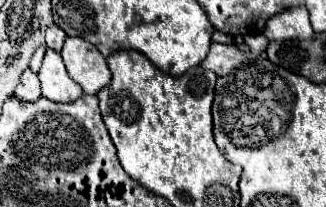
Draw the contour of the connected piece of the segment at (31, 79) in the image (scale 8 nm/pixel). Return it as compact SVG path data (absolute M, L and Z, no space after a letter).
M26 69L22 73L22 79L16 87L16 97L22 101L36 101L40 97L40 81L38 81L38 75L34 71Z

